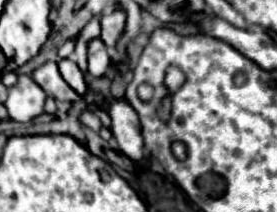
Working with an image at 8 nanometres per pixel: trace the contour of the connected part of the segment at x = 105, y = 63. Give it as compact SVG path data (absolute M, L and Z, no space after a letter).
M93 39L89 43L89 73L93 77L101 77L107 73L111 65L111 57L107 53L107 47L101 39Z

